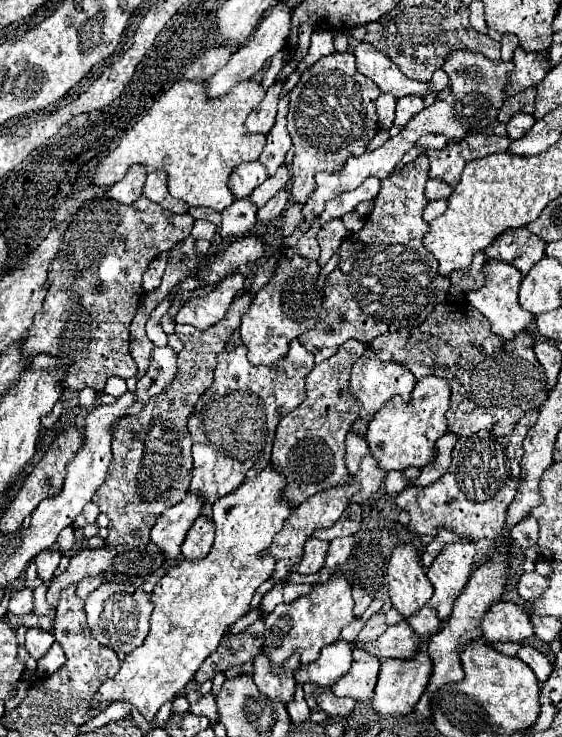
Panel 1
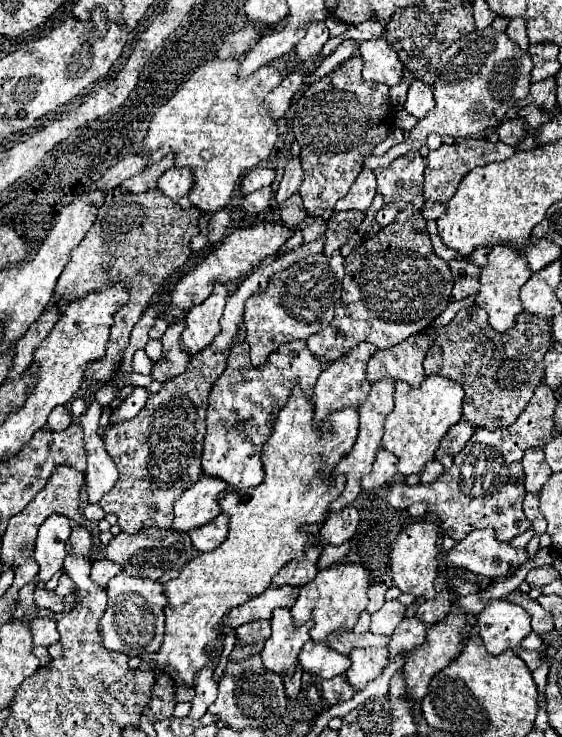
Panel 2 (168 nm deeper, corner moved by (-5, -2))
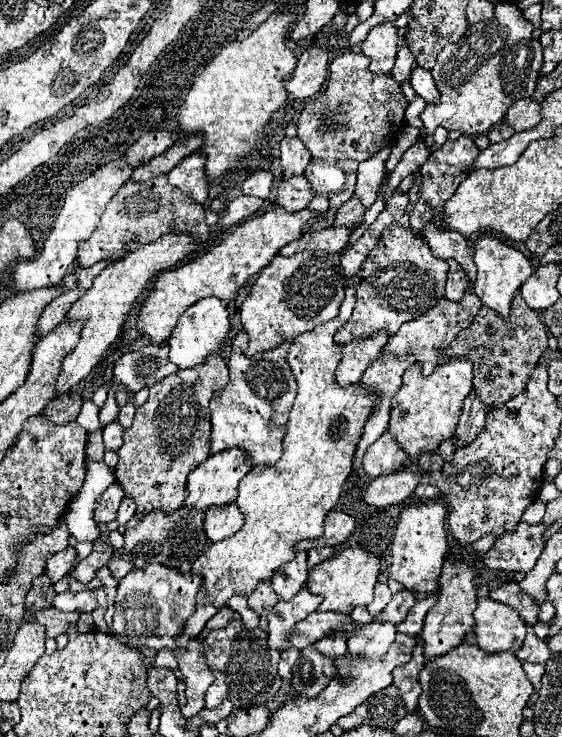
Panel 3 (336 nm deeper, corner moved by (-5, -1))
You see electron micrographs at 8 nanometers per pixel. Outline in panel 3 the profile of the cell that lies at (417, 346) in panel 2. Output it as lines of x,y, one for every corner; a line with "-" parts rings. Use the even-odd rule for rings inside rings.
466,293
466,297
462,301
448,301
442,299
438,305
434,305
428,313
424,313
418,319
412,319
408,323
404,323
396,335
390,337
388,345
384,347
384,353
394,353
394,355
406,355
406,353
414,353
416,359
422,363
424,375
430,375
434,371
434,367
438,365
438,359
442,355
442,351
458,337
458,333
462,329
466,329
466,325
472,325
476,313
480,311
482,303
474,293

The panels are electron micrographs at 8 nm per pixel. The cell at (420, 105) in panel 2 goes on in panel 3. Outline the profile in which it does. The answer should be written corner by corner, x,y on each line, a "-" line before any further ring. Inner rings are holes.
416,67
416,69
412,71
410,83
412,83
412,89
414,89
422,99
426,99
428,103
438,101
440,93
438,93
438,89
436,89
436,83
434,83
430,71
426,71
426,69
422,69
422,67

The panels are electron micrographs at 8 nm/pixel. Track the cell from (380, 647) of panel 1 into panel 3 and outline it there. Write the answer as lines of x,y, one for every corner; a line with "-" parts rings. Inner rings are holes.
314,611
304,621
300,621
300,625
294,625
292,637
288,637
288,641
292,643
292,647
304,649
304,647
312,645
314,641
322,639
324,635
332,633
334,629
346,629
346,635
350,637
356,627
358,625
348,615

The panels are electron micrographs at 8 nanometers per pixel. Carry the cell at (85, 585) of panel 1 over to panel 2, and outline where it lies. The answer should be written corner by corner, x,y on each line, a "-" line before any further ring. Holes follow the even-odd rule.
98,560
98,562
94,562
94,564
92,564
90,578
92,578
98,586
102,586
102,588
104,588
104,586
108,584
108,580
110,580
112,576
116,576
120,570
122,570
122,568
120,568
118,564
110,562
110,560

